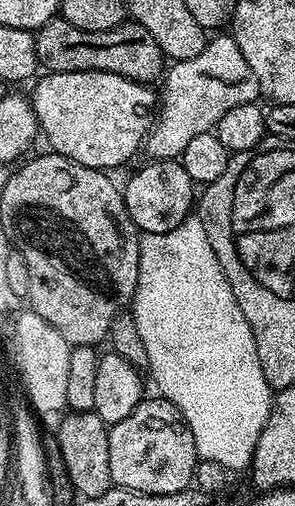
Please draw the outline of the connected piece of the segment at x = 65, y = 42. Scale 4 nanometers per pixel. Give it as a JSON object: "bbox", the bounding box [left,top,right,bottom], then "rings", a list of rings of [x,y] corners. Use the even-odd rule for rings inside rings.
{"bbox":[35,19,166,83],"rings":[[[53,19],[35,30],[36,59],[47,72],[106,71],[131,81],[152,83],[166,69],[166,58],[146,27],[125,23],[110,31],[82,31],[63,19]]]}

